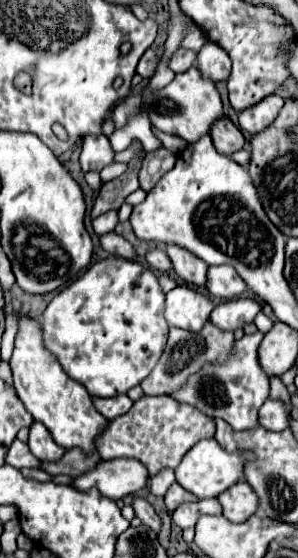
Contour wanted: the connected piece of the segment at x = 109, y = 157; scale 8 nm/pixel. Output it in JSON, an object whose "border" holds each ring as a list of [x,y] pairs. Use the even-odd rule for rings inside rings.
{"border":[[[84,137],[80,165],[82,171],[102,171],[106,165],[114,161],[114,151],[110,147],[108,137]]]}

